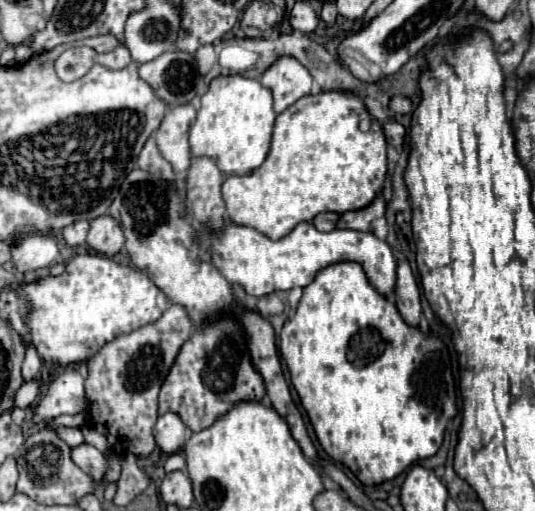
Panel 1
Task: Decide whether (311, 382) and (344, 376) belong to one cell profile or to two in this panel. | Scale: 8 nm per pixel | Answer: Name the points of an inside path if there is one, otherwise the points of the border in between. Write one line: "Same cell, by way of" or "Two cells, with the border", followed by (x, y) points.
Same cell, by way of (327, 380)

